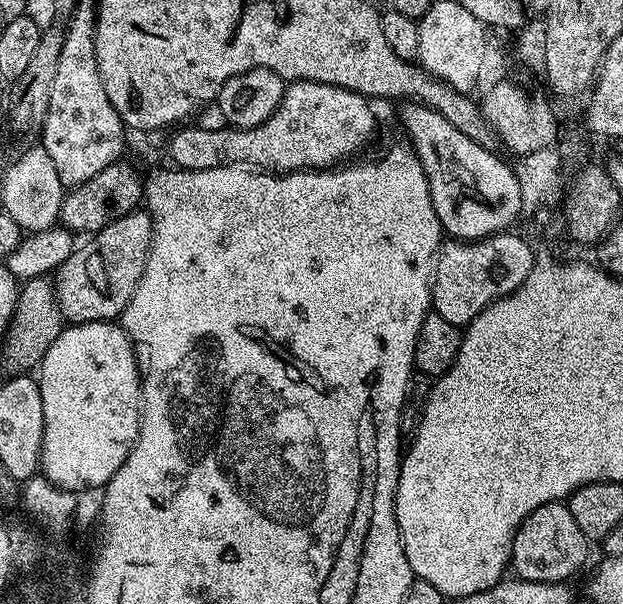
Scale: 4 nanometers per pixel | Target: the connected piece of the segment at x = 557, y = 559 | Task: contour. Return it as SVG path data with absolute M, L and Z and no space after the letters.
M564 501L548 502L527 520L515 532L513 541L513 557L511 570L516 577L532 582L563 582L572 579L572 574L585 562L585 546L587 539L579 532L579 524L575 524L575 516L571 516L568 505Z

